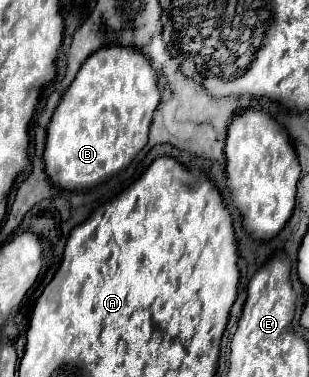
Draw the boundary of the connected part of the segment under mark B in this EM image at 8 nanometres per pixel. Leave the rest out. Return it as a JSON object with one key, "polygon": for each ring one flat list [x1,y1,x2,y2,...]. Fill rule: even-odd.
{"polygon":[[103,47,95,51,79,69,77,77,61,97,49,127,47,127,47,143,45,143,45,173,51,183,63,189,85,189,85,185,95,187,107,177,125,169,137,153,147,145,149,125,153,119,153,111,159,105,157,91,157,73,151,67,149,59,133,47]]}

